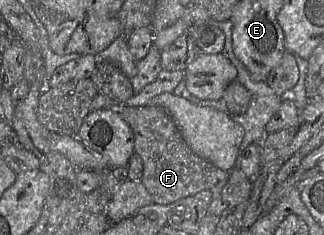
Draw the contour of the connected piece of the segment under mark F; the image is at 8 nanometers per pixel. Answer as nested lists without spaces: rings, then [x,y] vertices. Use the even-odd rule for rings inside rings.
[[[124,104],[115,111],[119,112],[133,132],[134,153],[141,157],[143,163],[141,182],[155,203],[170,205],[202,190],[214,190],[219,194],[219,189],[227,181],[229,172],[194,154],[166,110],[149,104],[137,107]]]

